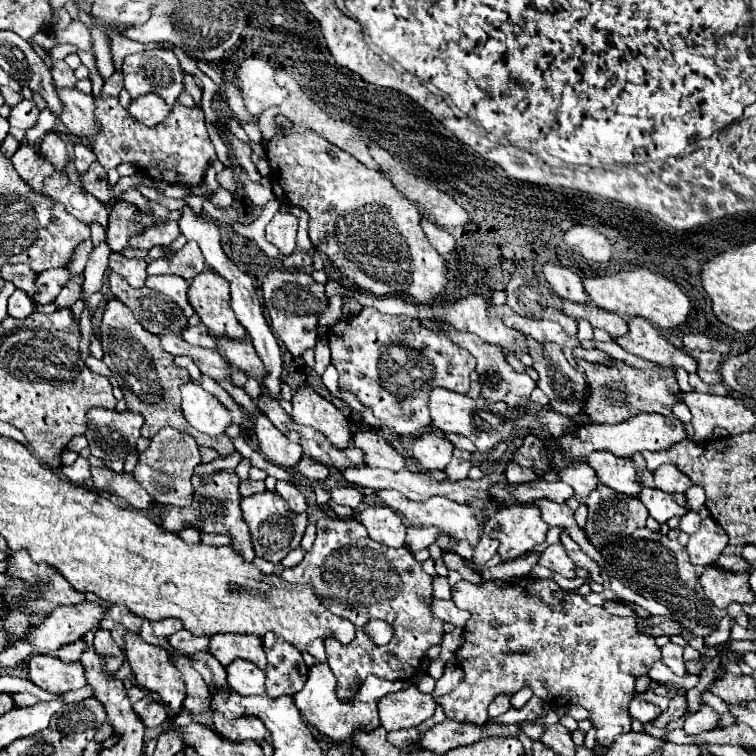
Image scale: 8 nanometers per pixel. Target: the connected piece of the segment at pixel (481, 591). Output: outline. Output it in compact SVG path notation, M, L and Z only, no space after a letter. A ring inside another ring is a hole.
M459 580L453 586L453 602L457 608L471 612L471 620L465 626L465 642L457 650L457 662L463 670L463 682L453 692L437 700L443 706L445 716L457 722L485 724L489 720L487 708L499 694L515 694L525 684L545 704L579 704L591 712L591 722L597 728L597 742L609 746L621 732L631 730L629 702L635 692L635 678L647 674L653 662L661 660L661 650L655 638L637 630L635 618L621 618L607 614L599 606L591 606L581 594L569 594L561 590L555 580L517 580L507 588L495 586L491 580L475 586L467 580Z

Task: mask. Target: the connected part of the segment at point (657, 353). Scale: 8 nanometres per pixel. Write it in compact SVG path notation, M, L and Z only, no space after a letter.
M631 318L629 334L617 338L617 344L635 356L657 362L665 368L679 366L687 372L697 372L697 360L689 356L685 350L675 348L655 326L651 326L643 318Z

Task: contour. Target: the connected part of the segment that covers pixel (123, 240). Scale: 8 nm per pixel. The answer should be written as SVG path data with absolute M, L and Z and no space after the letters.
M129 202L113 206L109 214L109 226L107 226L107 244L113 252L121 254L125 248L129 248L129 240L147 228L141 222L133 220L133 216L139 214L141 214L139 208Z

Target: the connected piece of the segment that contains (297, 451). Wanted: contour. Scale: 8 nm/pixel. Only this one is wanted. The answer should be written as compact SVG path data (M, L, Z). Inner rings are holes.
M259 414L255 420L255 434L265 458L281 468L295 468L303 458L303 448L299 444L289 442L265 416Z

